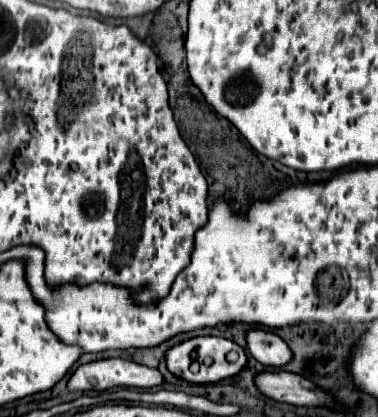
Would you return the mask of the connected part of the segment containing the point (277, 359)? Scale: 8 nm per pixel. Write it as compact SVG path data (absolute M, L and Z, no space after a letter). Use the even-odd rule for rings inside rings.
M261 329L249 331L247 333L247 345L249 345L251 357L255 357L265 367L277 367L279 369L279 367L285 367L293 359L287 343L271 331L261 331Z

